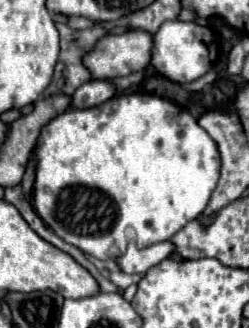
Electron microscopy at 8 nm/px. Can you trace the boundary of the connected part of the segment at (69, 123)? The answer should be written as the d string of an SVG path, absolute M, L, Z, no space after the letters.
M120 93L110 101L92 109L66 109L62 115L52 119L42 129L36 147L36 157L38 157L38 165L36 165L36 183L34 183L34 197L32 197L32 205L36 213L58 237L80 247L84 253L96 259L118 259L126 251L128 241L132 239L140 249L158 241L168 241L172 235L176 235L176 231L180 231L180 227L184 227L188 221L202 215L220 177L220 153L214 139L196 123L196 119L186 109L180 111L178 105L148 93Z

